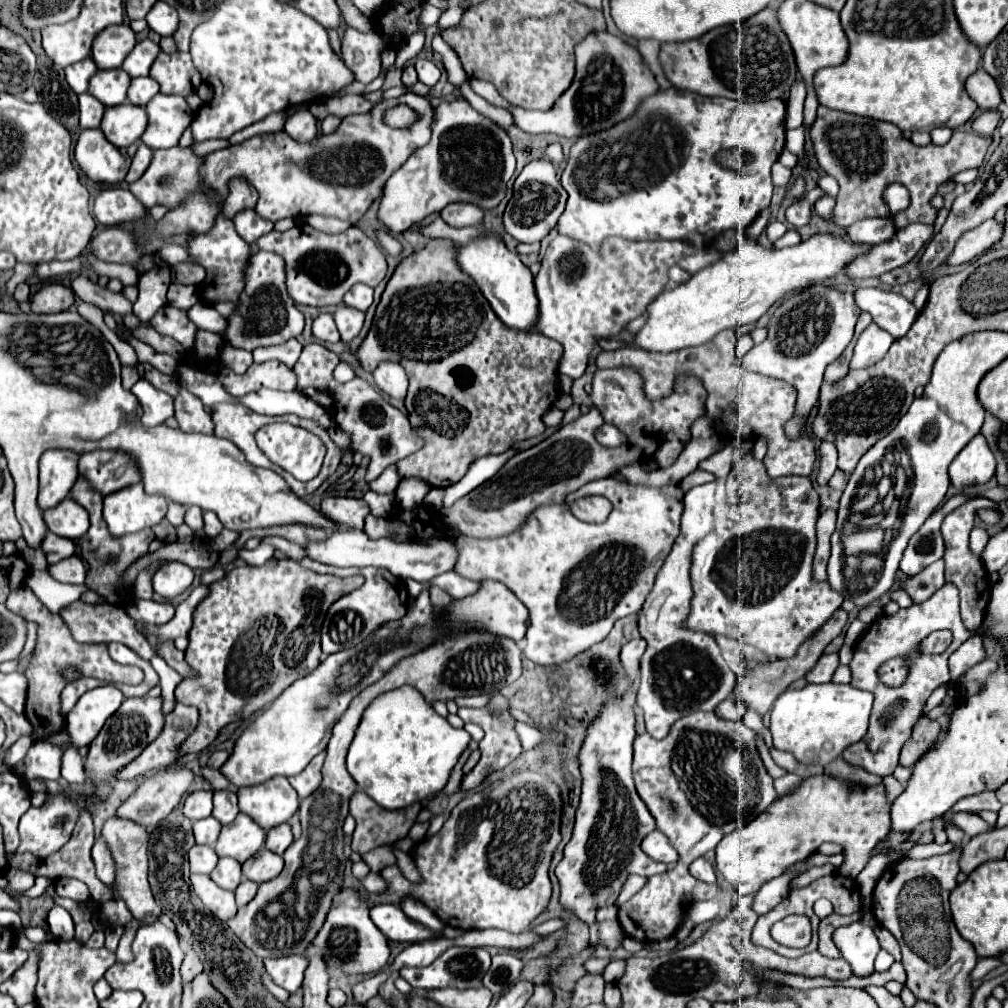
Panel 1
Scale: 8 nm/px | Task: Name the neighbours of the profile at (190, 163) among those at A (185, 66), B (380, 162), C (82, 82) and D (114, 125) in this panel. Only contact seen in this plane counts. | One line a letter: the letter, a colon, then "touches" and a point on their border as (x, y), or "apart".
A: apart
B: touches (191, 192)
C: apart
D: apart

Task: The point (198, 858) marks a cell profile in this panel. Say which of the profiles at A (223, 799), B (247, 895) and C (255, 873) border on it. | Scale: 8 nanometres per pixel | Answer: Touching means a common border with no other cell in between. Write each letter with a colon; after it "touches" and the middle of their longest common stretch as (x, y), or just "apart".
A: apart
B: apart
C: apart

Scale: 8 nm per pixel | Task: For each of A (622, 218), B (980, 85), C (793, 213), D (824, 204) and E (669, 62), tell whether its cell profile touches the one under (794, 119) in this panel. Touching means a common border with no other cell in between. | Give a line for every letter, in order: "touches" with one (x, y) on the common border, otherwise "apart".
A: touches (785, 115)
B: apart
C: apart
D: apart
E: touches (792, 85)

